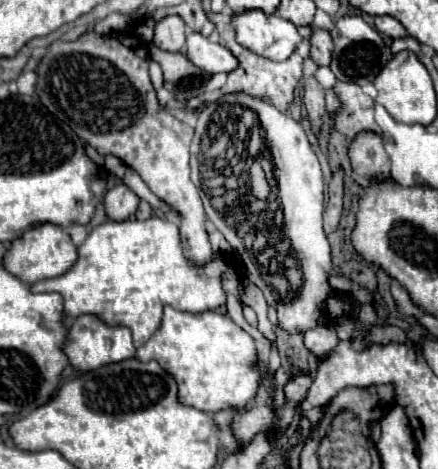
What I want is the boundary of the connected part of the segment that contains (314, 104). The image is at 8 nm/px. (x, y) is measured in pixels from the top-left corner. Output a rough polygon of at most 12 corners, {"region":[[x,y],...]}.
{"region":[[304,59],[304,105],[318,133],[326,111],[324,87],[314,79],[318,65]]}

